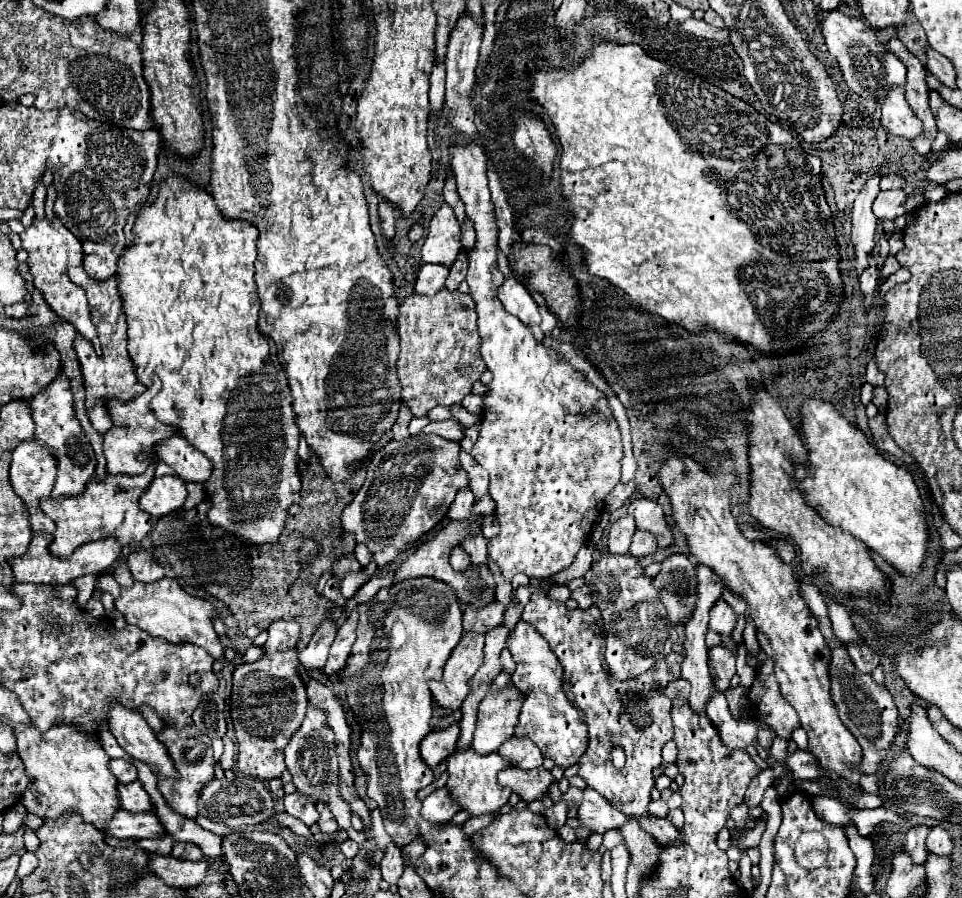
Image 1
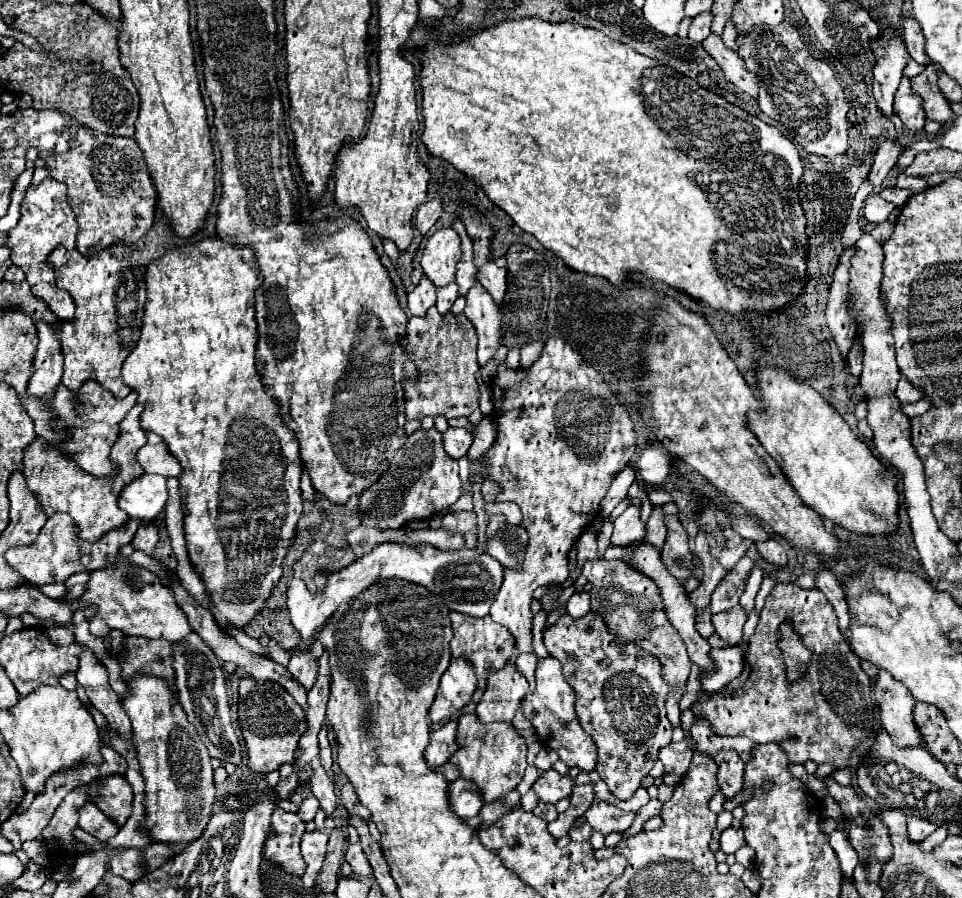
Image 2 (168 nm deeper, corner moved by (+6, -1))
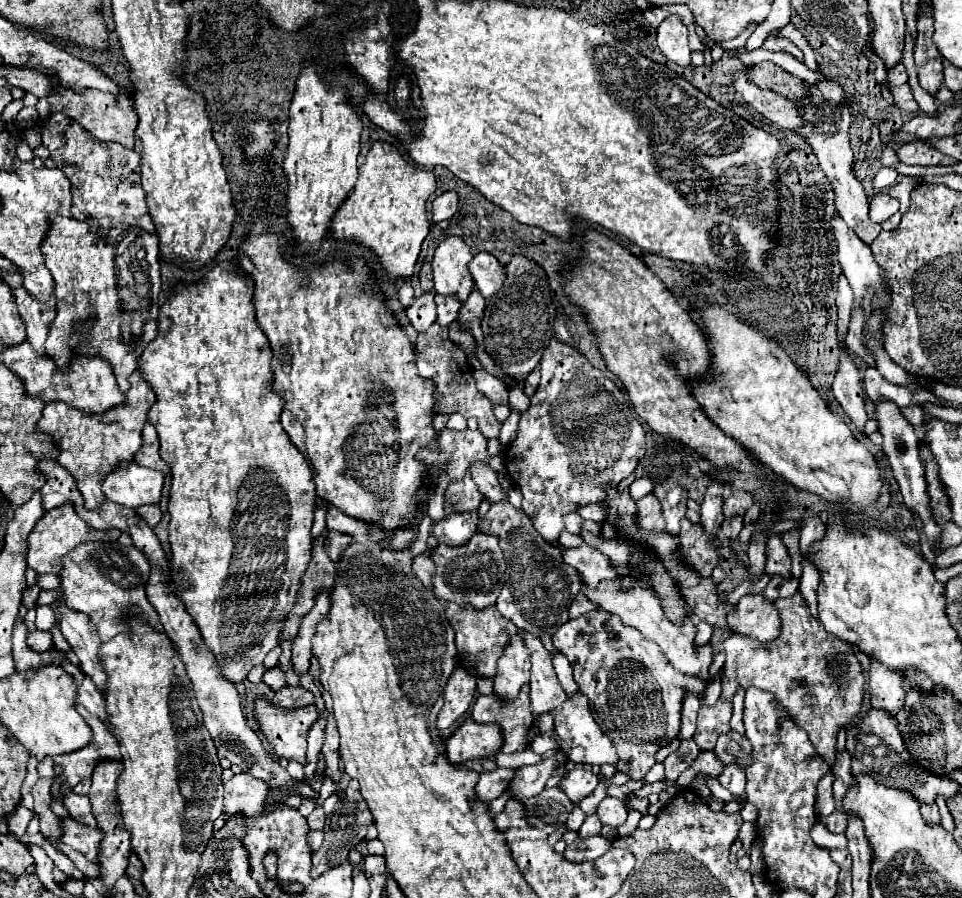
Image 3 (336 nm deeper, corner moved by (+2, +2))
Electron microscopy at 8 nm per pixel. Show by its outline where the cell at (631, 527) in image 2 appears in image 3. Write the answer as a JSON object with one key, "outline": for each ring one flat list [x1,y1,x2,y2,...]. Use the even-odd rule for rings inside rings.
{"outline":[[653,493,645,495,637,501,639,513,635,515,635,523,641,531,663,531,663,515,661,515,661,503]]}

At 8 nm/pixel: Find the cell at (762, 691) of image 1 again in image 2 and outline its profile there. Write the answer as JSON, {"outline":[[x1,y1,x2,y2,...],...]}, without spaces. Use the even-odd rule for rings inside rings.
{"outline":[[777,584,765,600,765,608,761,610,761,620,755,628,755,634,749,640,749,648,745,652,745,666,739,678,731,680,725,688,705,698,703,702,693,706,695,716,705,716,715,734,719,736,749,736,757,744,777,742,789,756,791,762,803,764,805,760,813,760,817,764,831,764,835,770,849,766,851,754,861,744,861,738,855,738,847,728,875,728,875,704,871,702,871,680,863,672,859,658,845,642,843,634,837,626,837,616,833,606,827,602,821,590,803,590,797,584],[791,618,795,624,795,632,801,634,805,646,813,652,813,660,807,668,805,678,795,684,787,684,785,666,781,660,781,650,777,648,779,624]]}

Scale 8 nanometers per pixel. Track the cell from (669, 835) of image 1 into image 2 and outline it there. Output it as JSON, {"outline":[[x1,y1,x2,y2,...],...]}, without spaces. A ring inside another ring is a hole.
{"outline":[[593,800,593,804,585,812,585,818,593,830,599,830,607,836,611,832,625,832,633,824,635,812,625,812,609,802]]}

